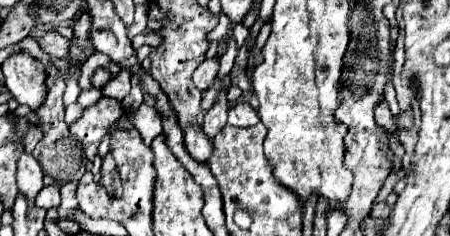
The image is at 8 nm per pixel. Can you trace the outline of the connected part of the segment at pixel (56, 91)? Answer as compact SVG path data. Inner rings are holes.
M47 64L45 72L47 72L47 80L45 80L47 96L45 96L45 102L39 106L37 114L43 122L43 132L45 132L41 144L51 146L59 138L69 136L69 126L65 124L65 106L63 106L65 80L59 74L55 64Z

